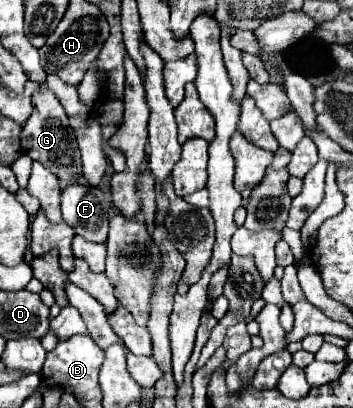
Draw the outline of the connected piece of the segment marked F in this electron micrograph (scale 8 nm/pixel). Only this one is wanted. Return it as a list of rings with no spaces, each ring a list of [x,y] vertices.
[[[68,185],[62,191],[62,217],[76,235],[86,241],[104,243],[108,237],[110,203],[98,187]]]

